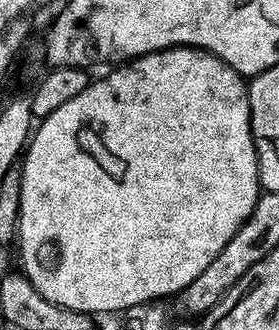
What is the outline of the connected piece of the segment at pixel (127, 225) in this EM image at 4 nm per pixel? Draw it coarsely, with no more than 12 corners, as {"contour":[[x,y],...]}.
{"contour":[[139,55],[39,120],[23,274],[175,296],[262,188],[245,76]]}

